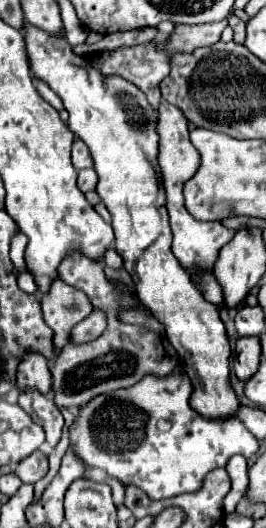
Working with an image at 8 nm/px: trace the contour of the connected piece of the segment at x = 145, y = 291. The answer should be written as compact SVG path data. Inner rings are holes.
M26 25L26 51L30 59L32 73L46 81L52 91L64 101L66 111L70 113L68 127L76 133L90 149L94 159L94 169L98 173L96 193L100 195L102 203L112 215L114 227L114 249L124 259L124 269L132 275L136 285L136 297L142 305L164 325L166 337L170 345L178 351L180 363L188 377L192 379L192 395L190 407L204 415L204 419L224 419L224 415L236 415L236 407L240 407L240 399L230 385L230 343L226 335L226 327L218 315L218 307L208 303L202 293L192 283L188 271L178 263L174 253L170 251L172 245L172 231L168 227L168 213L164 207L164 187L160 179L160 167L156 163L158 155L158 133L156 133L156 109L152 109L140 89L128 83L122 77L104 77L98 69L88 67L84 57L72 53L72 47L64 37L50 35L38 27Z

